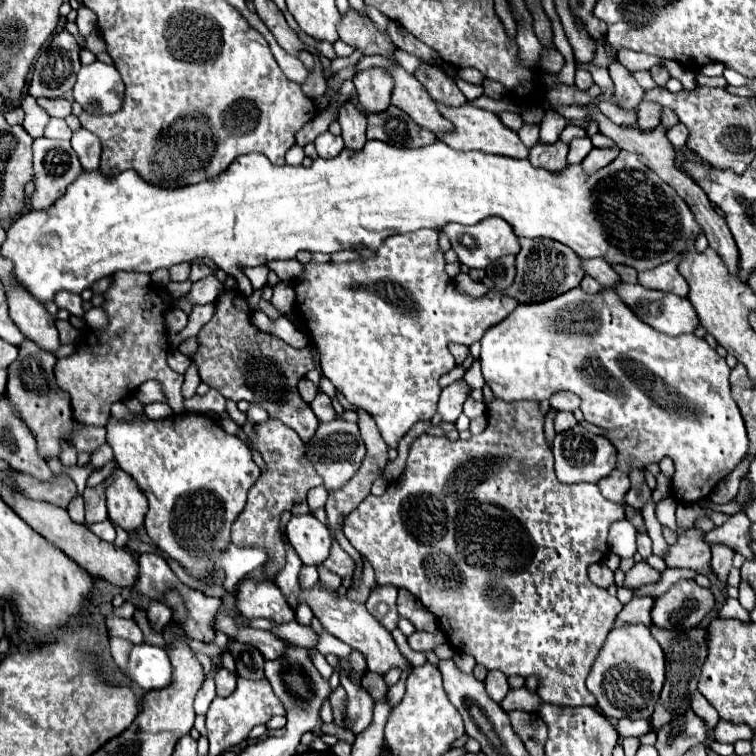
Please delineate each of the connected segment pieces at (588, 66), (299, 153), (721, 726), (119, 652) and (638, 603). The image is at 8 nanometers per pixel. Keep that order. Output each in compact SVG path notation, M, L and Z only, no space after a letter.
M576 62L577 68L588 70L595 84L600 86L603 91L600 95L601 101L608 101L614 93L614 84L609 76L607 68L601 68L594 65L592 62L579 64Z
M293 145L293 147L287 151L287 155L285 155L285 162L288 165L298 166L302 164L304 157L305 153L303 147Z
M719 721L717 727L713 729L713 739L717 741L725 741L725 743L735 743L739 739L751 739L753 731L747 725L739 725L739 723L727 723L727 721Z
M111 637L111 655L117 663L117 667L121 671L127 669L127 663L129 663L129 651L131 651L133 643L127 641L127 639L121 639L121 637Z
M643 595L643 597L633 597L617 615L615 625L621 623L643 623L643 625L651 625L651 617L649 611L653 607L653 597Z

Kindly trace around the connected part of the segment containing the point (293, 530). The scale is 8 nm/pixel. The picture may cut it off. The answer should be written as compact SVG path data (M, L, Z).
M311 513L293 515L287 523L287 539L301 557L303 565L319 565L327 559L331 547L329 529Z

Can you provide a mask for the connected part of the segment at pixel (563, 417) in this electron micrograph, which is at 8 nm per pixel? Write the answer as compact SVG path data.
M557 413L557 417L555 417L555 431L557 433L573 429L575 425L577 425L577 419L573 413Z

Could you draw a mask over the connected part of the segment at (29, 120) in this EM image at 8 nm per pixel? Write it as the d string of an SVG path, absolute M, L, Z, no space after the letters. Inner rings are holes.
M27 95L27 97L23 99L21 107L23 107L23 111L25 111L25 121L23 121L25 131L27 131L33 139L41 137L51 117L45 115L45 111L41 111L41 107L37 105L37 101L35 101L31 95Z

